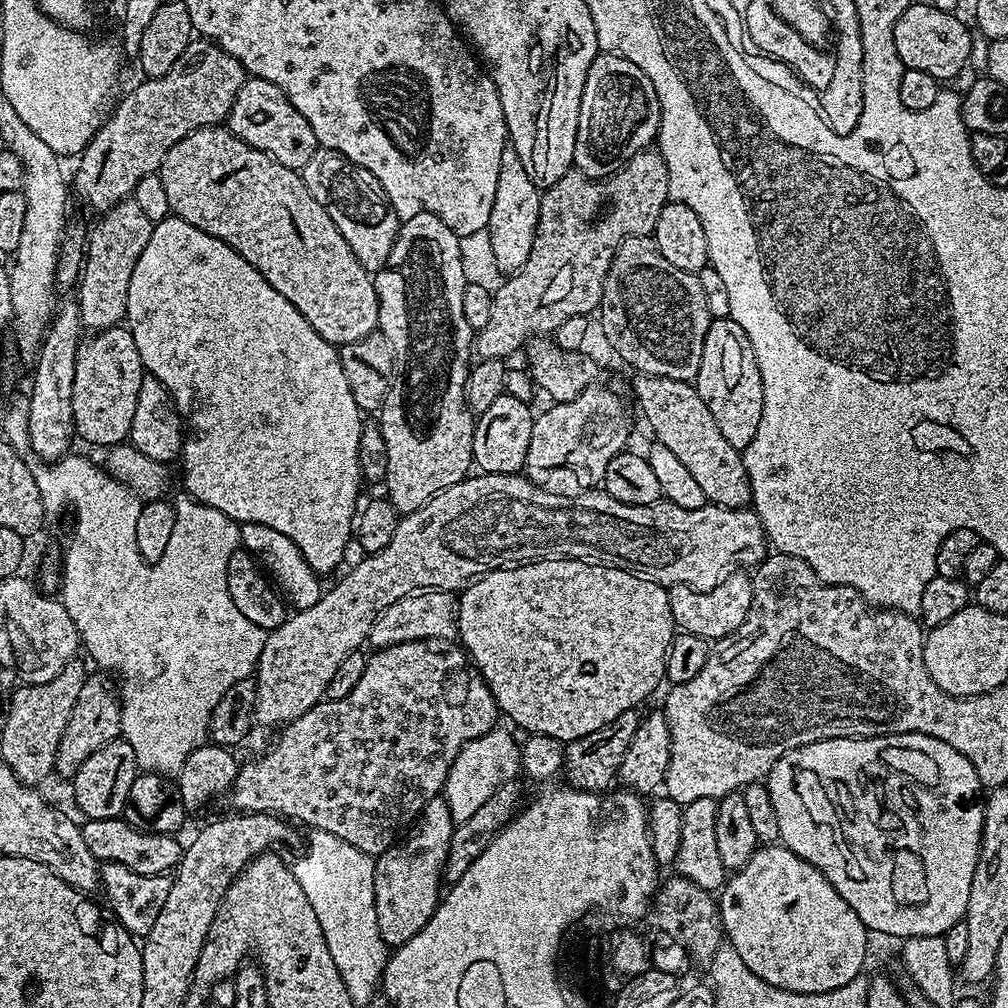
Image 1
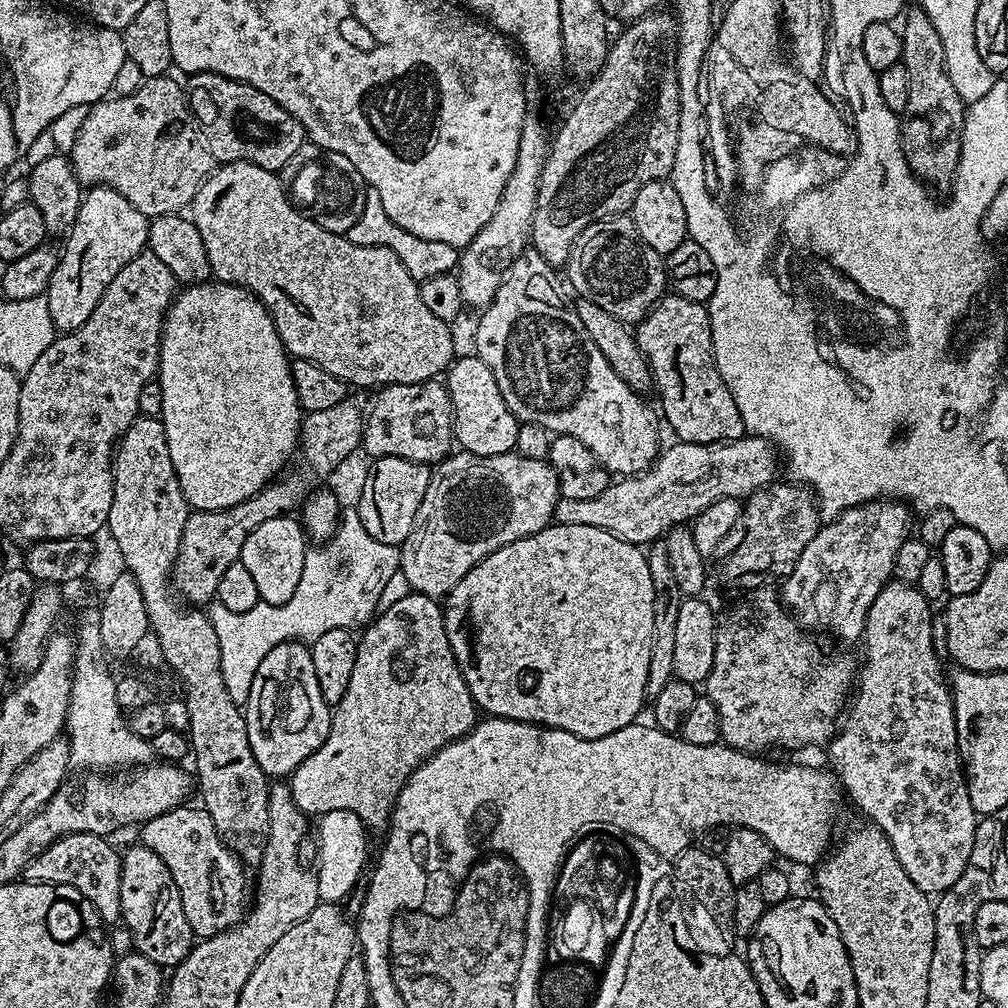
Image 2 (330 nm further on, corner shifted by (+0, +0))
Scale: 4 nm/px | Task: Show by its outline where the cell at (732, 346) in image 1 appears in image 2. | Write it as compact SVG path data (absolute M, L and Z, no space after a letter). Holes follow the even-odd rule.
M665 294L661 296L658 303L655 304L654 307L647 312L647 314L644 316L644 319L640 321L639 324L635 325L634 328L634 335L636 337L636 341L638 342L638 346L640 347L640 353L648 359L648 365L650 366L650 370L652 371L652 383L654 385L654 392L657 392L658 395L660 395L660 408L659 411L662 413L664 411L664 416L666 419L668 419L668 424L670 427L672 427L672 432L677 441L686 443L686 444L723 444L729 440L740 440L743 436L745 436L745 430L744 430L744 423L742 422L742 414L738 414L738 406L734 402L734 394L730 394L730 390L726 386L726 382L722 378L722 374L718 370L718 366L716 365L716 359L714 358L714 354L712 353L712 331L710 330L710 318L708 317L708 309L705 307L704 304L699 304L698 302L694 302L693 300L687 300L686 298L682 298L681 296L677 296L675 294Z

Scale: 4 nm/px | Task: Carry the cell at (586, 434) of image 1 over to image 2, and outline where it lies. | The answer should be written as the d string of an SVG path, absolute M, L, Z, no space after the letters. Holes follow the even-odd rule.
M515 450L493 456L457 451L435 465L430 486L426 486L426 498L422 498L422 506L418 506L418 514L414 514L414 526L402 545L399 575L402 580L404 576L413 592L433 598L447 597L469 570L494 554L494 550L541 532L553 523L556 504L561 498L560 483L547 459L522 457Z

